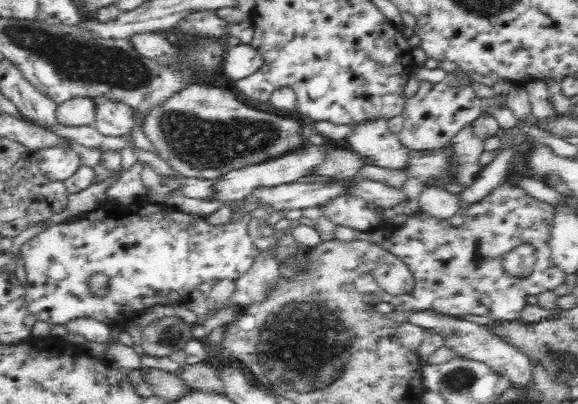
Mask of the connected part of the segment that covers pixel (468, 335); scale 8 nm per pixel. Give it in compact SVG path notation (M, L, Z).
M434 310L417 311L409 314L408 322L425 330L434 330L439 333L444 338L444 345L453 349L458 356L488 364L495 372L507 377L510 384L516 388L523 388L523 386L531 384L533 365L531 365L529 357L512 344L505 342L490 328L479 326L475 322L460 320L457 317L437 314Z

